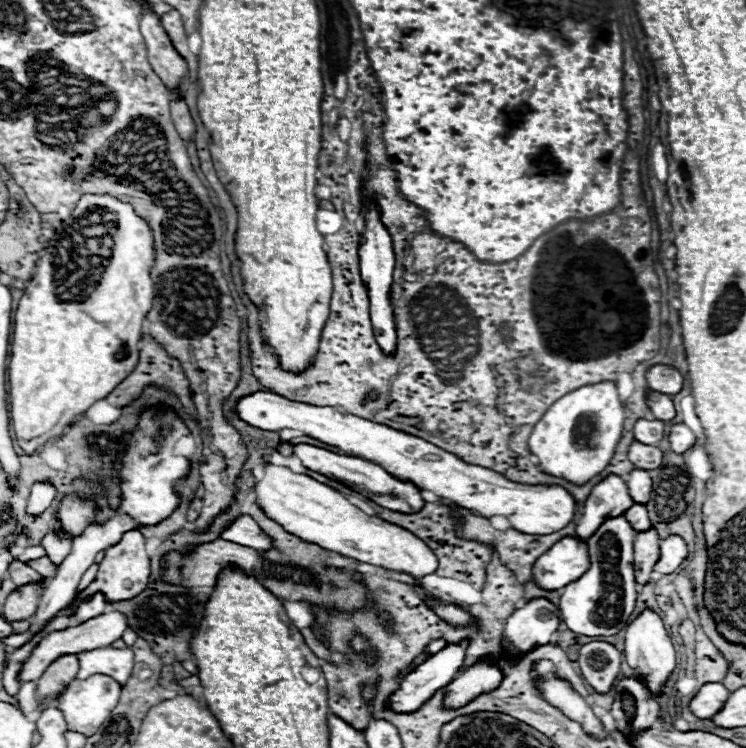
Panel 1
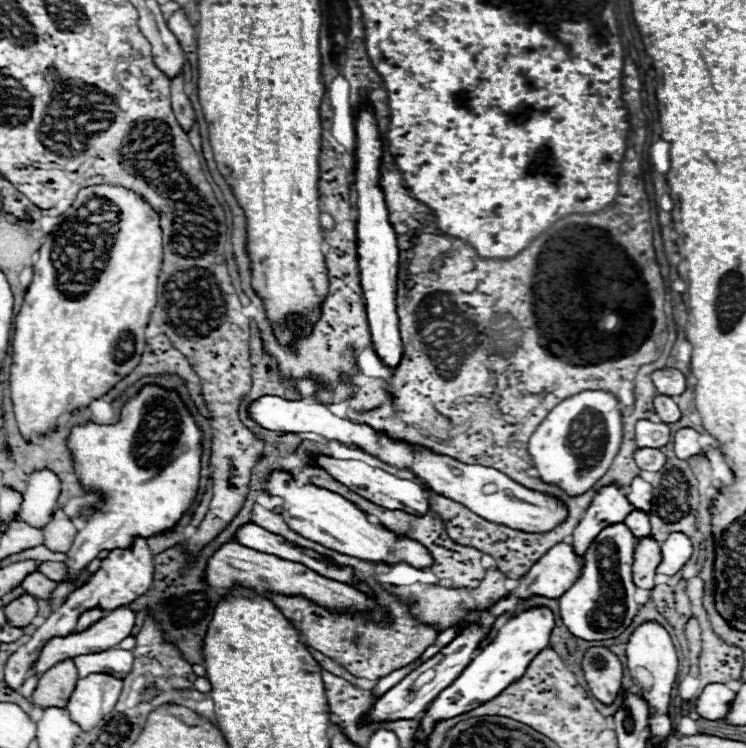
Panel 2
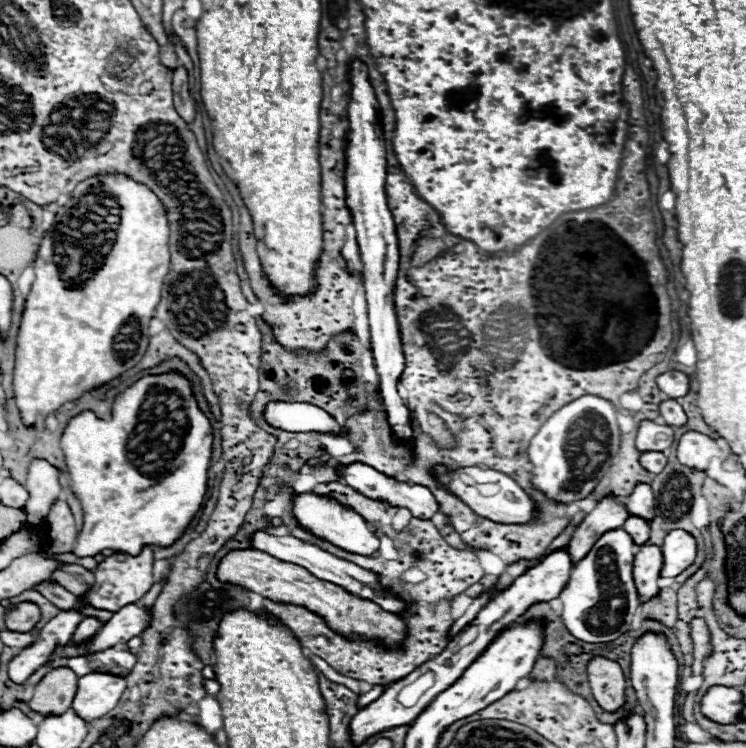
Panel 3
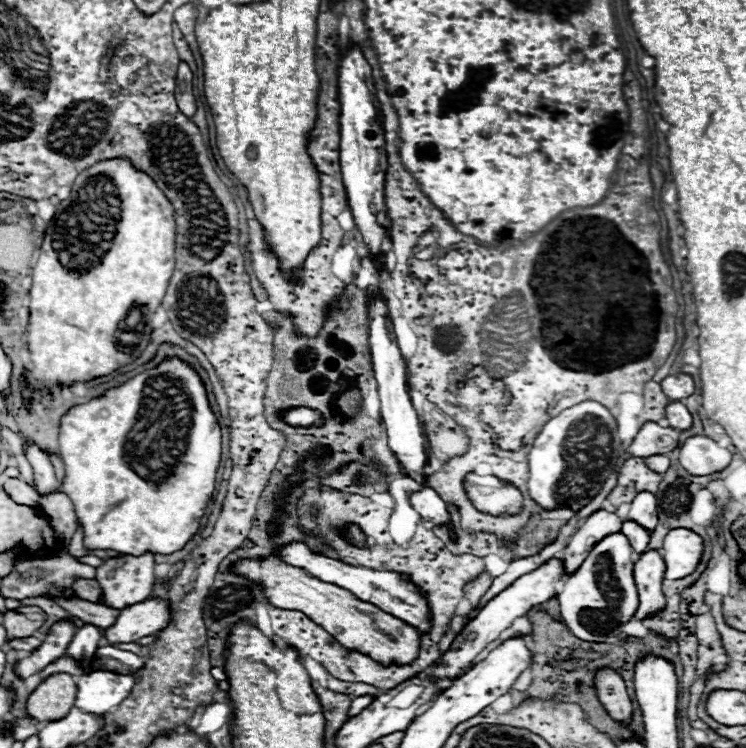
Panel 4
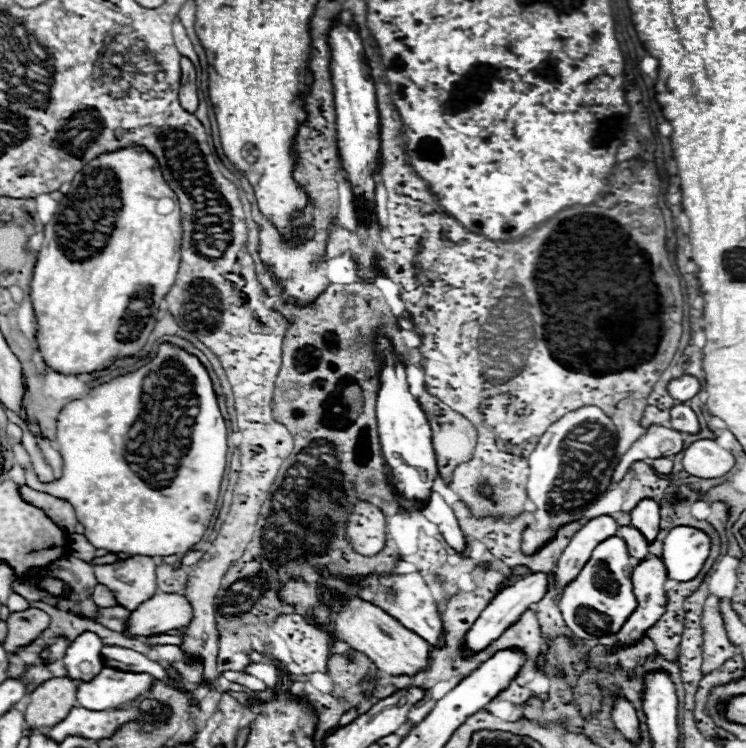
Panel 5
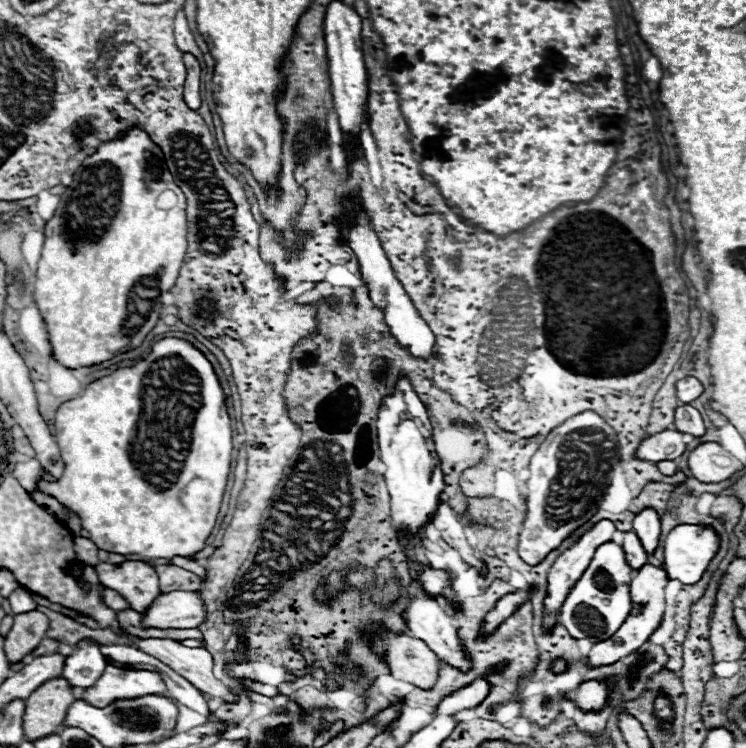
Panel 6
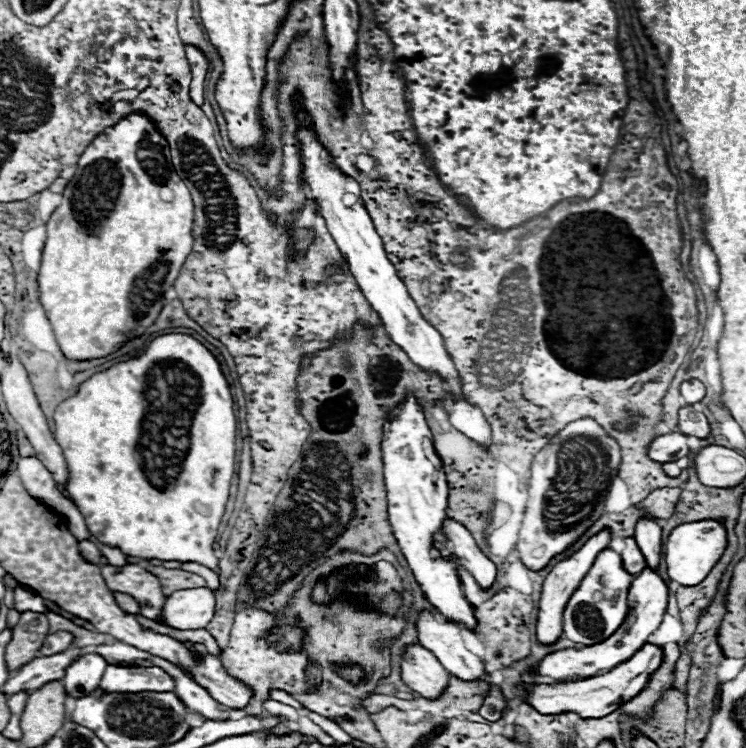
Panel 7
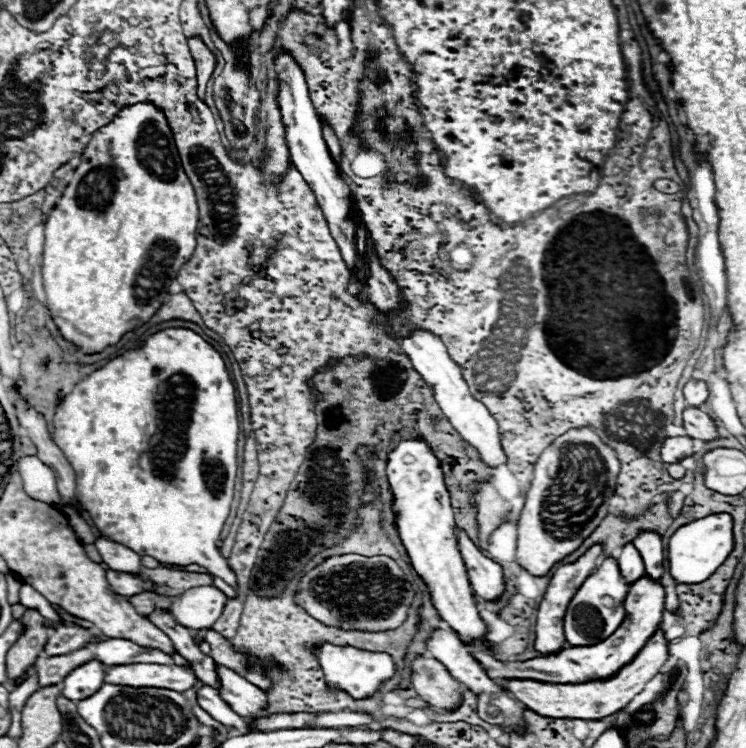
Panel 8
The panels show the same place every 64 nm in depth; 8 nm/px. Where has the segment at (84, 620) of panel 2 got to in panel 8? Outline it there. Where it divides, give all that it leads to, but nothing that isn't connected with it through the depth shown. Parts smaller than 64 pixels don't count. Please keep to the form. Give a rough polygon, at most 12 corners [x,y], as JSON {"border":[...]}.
{"border":[[98,660],[72,670],[62,694],[82,700],[104,684]]}

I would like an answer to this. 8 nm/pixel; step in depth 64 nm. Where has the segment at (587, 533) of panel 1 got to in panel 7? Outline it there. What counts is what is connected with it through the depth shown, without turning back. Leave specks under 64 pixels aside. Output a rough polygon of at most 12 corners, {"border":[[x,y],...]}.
{"border":[[602,530],[576,554],[558,562],[542,590],[536,638],[562,638],[562,612],[574,588],[608,548]]}

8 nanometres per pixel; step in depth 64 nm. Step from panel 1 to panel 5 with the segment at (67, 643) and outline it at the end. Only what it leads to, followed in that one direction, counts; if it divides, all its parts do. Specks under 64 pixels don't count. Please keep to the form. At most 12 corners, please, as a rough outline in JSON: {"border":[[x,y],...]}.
{"border":[[158,592],[132,612],[128,636],[186,628],[184,594]]}

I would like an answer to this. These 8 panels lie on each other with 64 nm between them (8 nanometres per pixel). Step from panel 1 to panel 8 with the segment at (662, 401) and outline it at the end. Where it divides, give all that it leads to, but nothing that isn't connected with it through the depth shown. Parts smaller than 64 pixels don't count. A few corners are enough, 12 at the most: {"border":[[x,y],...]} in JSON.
{"border":[[686,408],[686,434],[704,442],[720,438],[714,420],[698,408]]}

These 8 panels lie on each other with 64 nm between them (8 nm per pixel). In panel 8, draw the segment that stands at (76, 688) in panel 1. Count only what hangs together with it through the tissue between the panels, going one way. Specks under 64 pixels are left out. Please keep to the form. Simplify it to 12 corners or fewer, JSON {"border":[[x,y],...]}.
{"border":[[162,664],[110,668],[104,682],[186,692],[202,680],[192,668]]}

